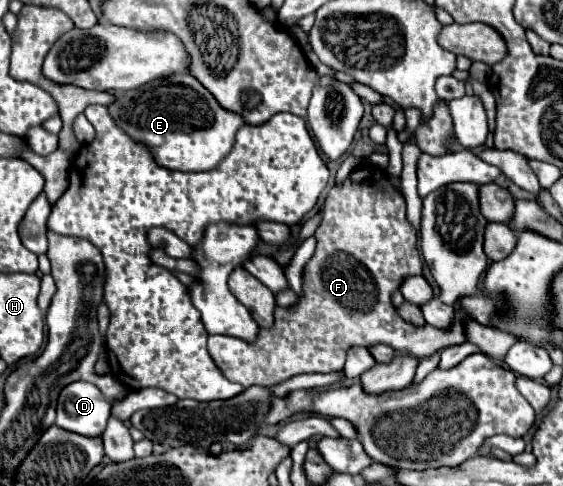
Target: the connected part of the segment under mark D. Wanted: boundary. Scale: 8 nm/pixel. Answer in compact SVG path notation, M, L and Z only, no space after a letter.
M75 381L59 393L55 425L95 437L103 433L109 411L111 401L93 383Z

